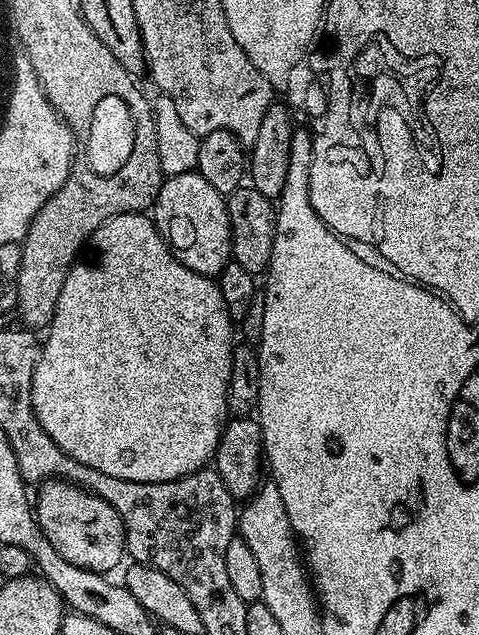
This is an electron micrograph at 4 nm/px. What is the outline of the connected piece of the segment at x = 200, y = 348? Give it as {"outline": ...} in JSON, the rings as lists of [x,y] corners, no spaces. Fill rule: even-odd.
{"outline":[[[139,212],[119,214],[103,222],[103,226],[99,226],[99,230],[95,230],[89,237],[88,247],[93,248],[93,253],[89,260],[82,259],[70,267],[63,282],[63,290],[59,294],[59,302],[55,306],[53,321],[47,325],[44,333],[46,336],[43,336],[41,353],[33,371],[29,391],[35,418],[39,418],[39,426],[49,435],[51,442],[59,446],[59,450],[75,458],[75,462],[91,466],[91,470],[99,470],[111,478],[144,484],[166,484],[168,480],[178,480],[192,472],[198,472],[214,459],[217,444],[221,440],[221,429],[227,423],[228,384],[231,382],[235,347],[235,324],[223,302],[223,294],[216,279],[183,266],[183,262],[179,262],[179,258],[175,258],[175,254],[169,249],[169,243],[159,234],[157,225],[148,215]]]}

